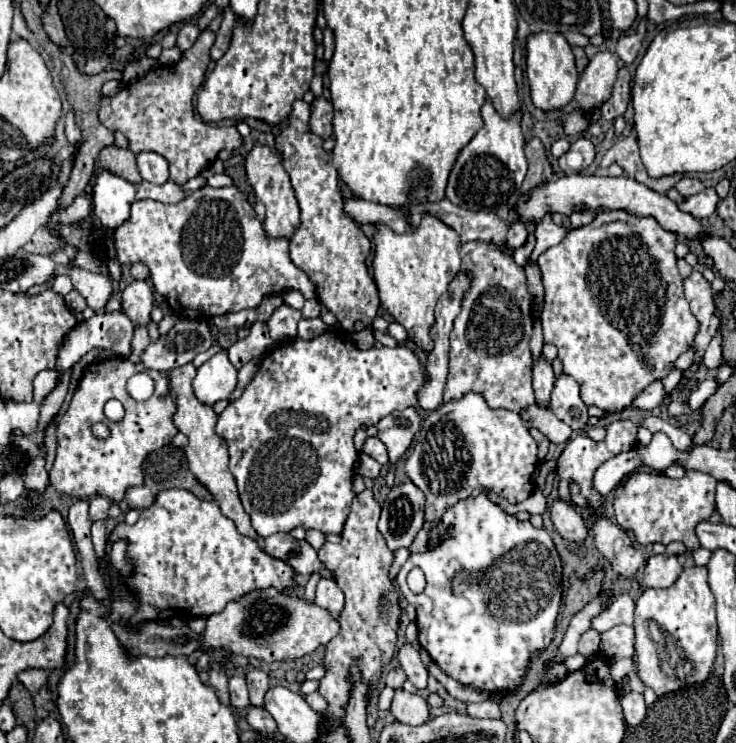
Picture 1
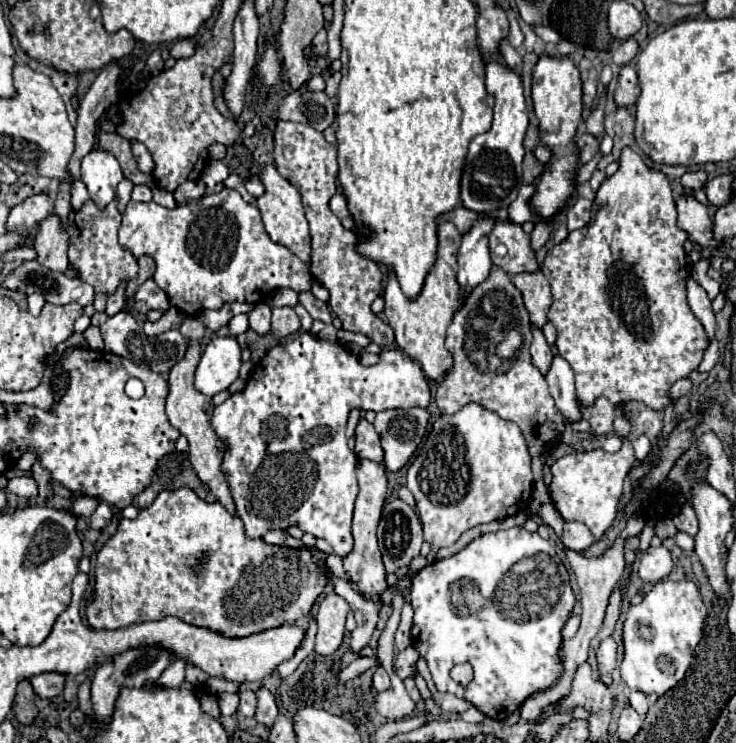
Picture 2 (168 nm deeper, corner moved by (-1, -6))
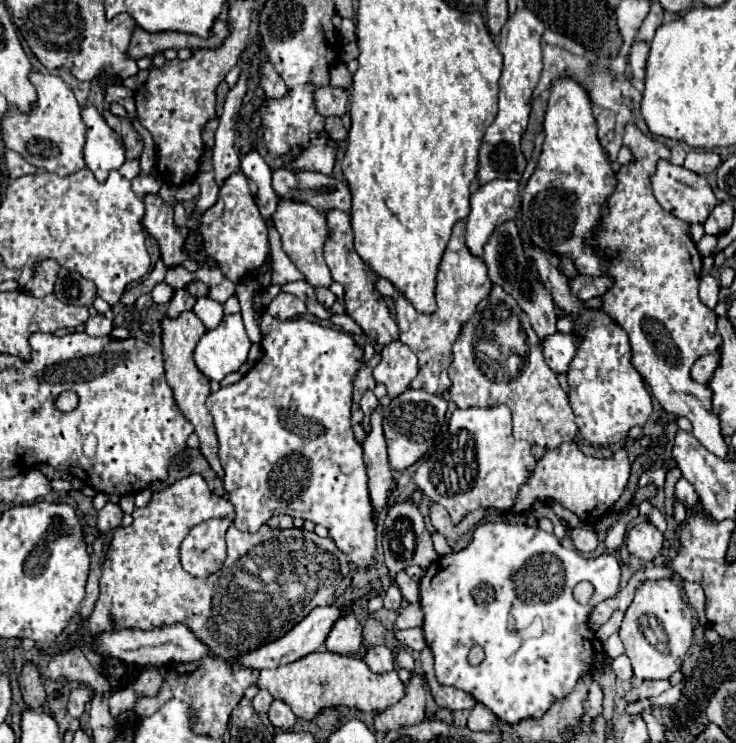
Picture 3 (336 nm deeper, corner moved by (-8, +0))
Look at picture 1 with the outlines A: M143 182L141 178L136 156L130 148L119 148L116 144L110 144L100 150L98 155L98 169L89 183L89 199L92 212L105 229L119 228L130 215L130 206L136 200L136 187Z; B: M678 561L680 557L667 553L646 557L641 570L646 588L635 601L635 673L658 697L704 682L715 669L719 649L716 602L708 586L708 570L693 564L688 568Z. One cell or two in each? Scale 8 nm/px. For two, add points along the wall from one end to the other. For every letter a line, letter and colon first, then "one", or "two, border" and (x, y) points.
A: two, border (98, 167), (105, 166), (136, 185)
B: two, border (684, 565), (670, 585), (660, 588), (646, 588)

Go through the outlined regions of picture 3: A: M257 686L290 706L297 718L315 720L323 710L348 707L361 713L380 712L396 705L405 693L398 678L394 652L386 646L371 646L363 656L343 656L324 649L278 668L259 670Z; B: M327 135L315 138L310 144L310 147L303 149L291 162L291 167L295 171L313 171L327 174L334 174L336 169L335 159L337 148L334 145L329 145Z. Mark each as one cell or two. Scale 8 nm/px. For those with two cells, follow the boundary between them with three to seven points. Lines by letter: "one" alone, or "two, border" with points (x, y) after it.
A: two, border (362, 656), (363, 661), (374, 672), (384, 673), (395, 670)
B: one

